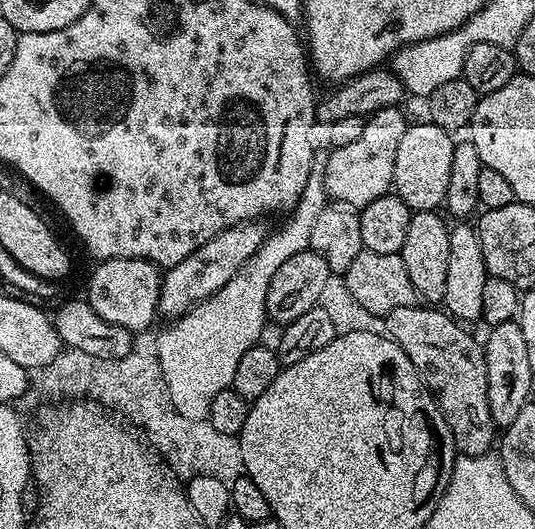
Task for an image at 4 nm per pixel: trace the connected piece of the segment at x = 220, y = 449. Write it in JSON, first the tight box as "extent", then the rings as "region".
{"extent":[34,337,244,485],"region":[[[139,337],[134,340],[131,352],[125,357],[121,357],[123,363],[111,363],[108,359],[89,357],[89,353],[80,351],[62,350],[57,359],[36,374],[39,375],[36,379],[34,376],[34,390],[47,395],[60,395],[61,393],[91,395],[93,393],[100,399],[107,400],[107,403],[115,403],[115,406],[123,407],[123,411],[127,415],[131,415],[131,419],[135,419],[137,423],[142,423],[143,427],[146,427],[147,433],[151,435],[155,444],[158,444],[159,448],[166,452],[167,458],[175,464],[175,467],[178,467],[179,471],[183,471],[183,474],[188,474],[190,479],[193,477],[217,477],[217,481],[225,481],[230,485],[233,480],[244,474],[241,445],[238,438],[234,435],[217,433],[217,429],[213,429],[213,425],[206,419],[190,419],[181,417],[181,413],[177,413],[173,401],[170,400],[165,378],[159,379],[161,365],[158,361],[156,340],[151,337],[150,339],[143,338],[147,337]]]}

